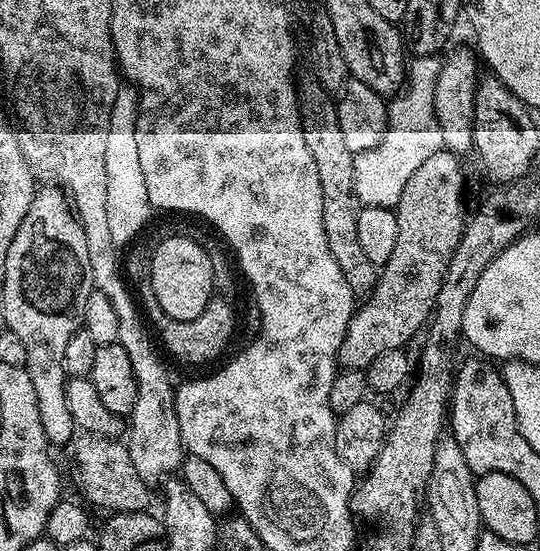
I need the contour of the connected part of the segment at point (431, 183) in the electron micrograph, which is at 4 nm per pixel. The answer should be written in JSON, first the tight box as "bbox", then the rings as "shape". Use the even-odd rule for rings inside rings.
{"bbox":[339,148,465,371],"shape":[[[444,148],[438,150],[413,176],[409,176],[409,184],[405,184],[405,192],[401,192],[401,200],[393,208],[397,216],[397,248],[393,248],[389,260],[381,268],[379,282],[374,290],[366,295],[367,302],[358,307],[349,320],[349,328],[345,332],[345,340],[339,349],[339,364],[344,371],[366,371],[377,356],[390,350],[404,349],[407,341],[415,333],[422,331],[435,313],[437,292],[441,292],[441,284],[445,280],[445,272],[449,268],[449,260],[453,260],[453,252],[463,235],[465,213],[463,214],[463,162],[458,154],[452,154]]]}

